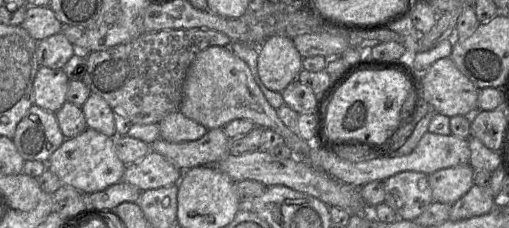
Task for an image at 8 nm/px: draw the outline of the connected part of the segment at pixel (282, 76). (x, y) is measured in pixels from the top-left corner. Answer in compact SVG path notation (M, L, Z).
M272 36L259 46L258 74L266 88L281 93L297 79L302 60L292 38Z

